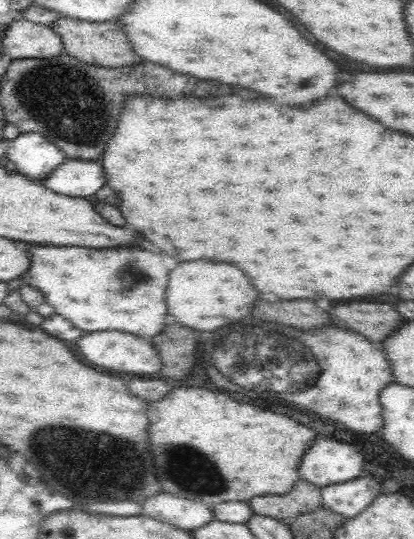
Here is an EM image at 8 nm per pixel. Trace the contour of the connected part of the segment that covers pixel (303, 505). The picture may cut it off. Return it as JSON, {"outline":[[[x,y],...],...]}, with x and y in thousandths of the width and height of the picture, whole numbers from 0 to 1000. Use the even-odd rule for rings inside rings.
{"outline":[[[717,889],[684,918],[609,922],[597,931],[606,952],[684,965],[775,941],[771,902],[734,889]]]}

